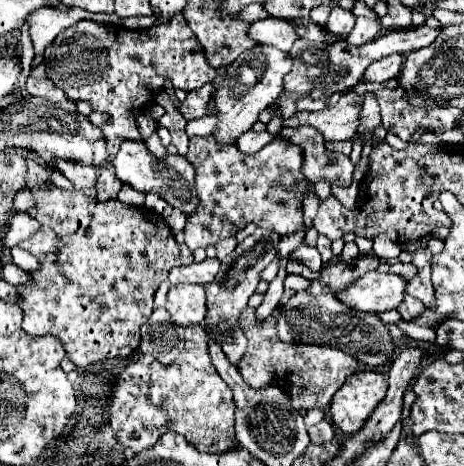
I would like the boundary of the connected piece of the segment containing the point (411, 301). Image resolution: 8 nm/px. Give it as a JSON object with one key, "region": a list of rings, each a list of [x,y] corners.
{"region":[[[405,295],[405,299],[401,301],[401,307],[397,307],[397,311],[401,313],[401,317],[407,319],[407,321],[413,319],[413,317],[417,317],[417,315],[421,315],[423,309],[425,309],[425,305],[419,299],[411,297],[411,295]]]}

